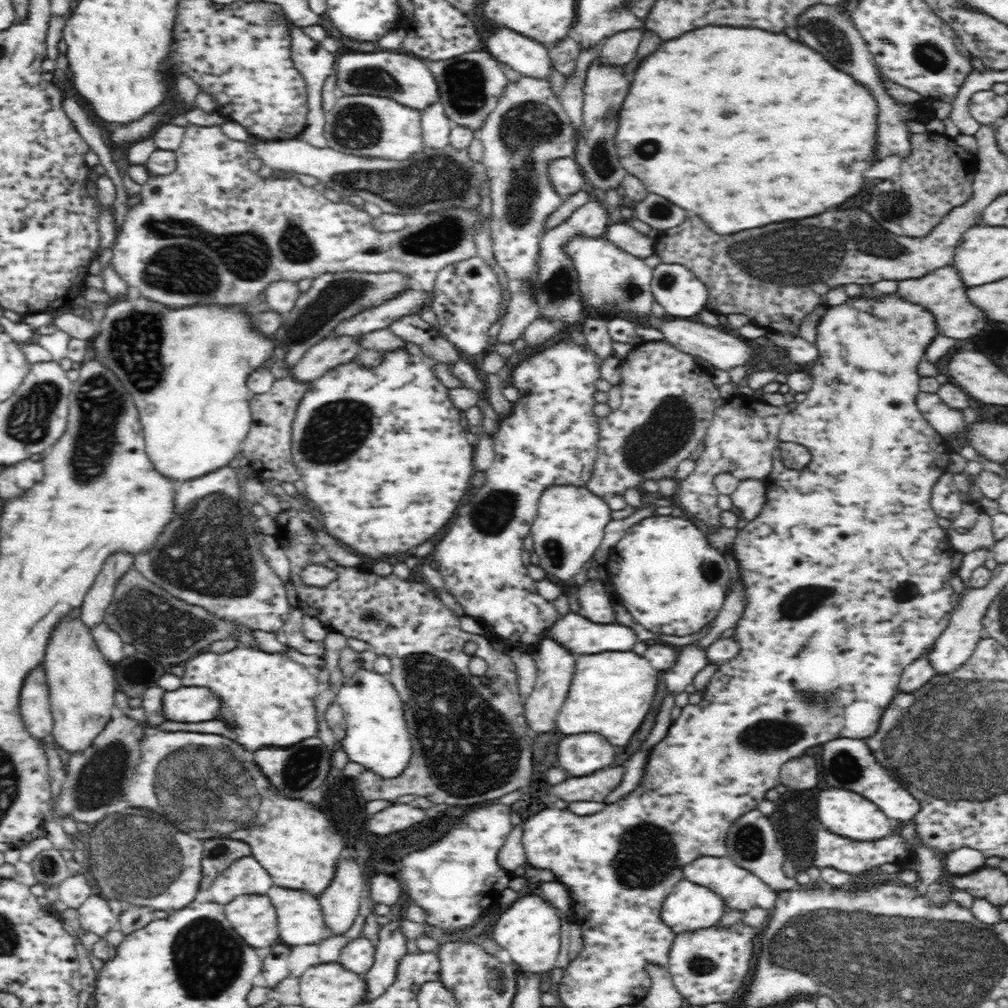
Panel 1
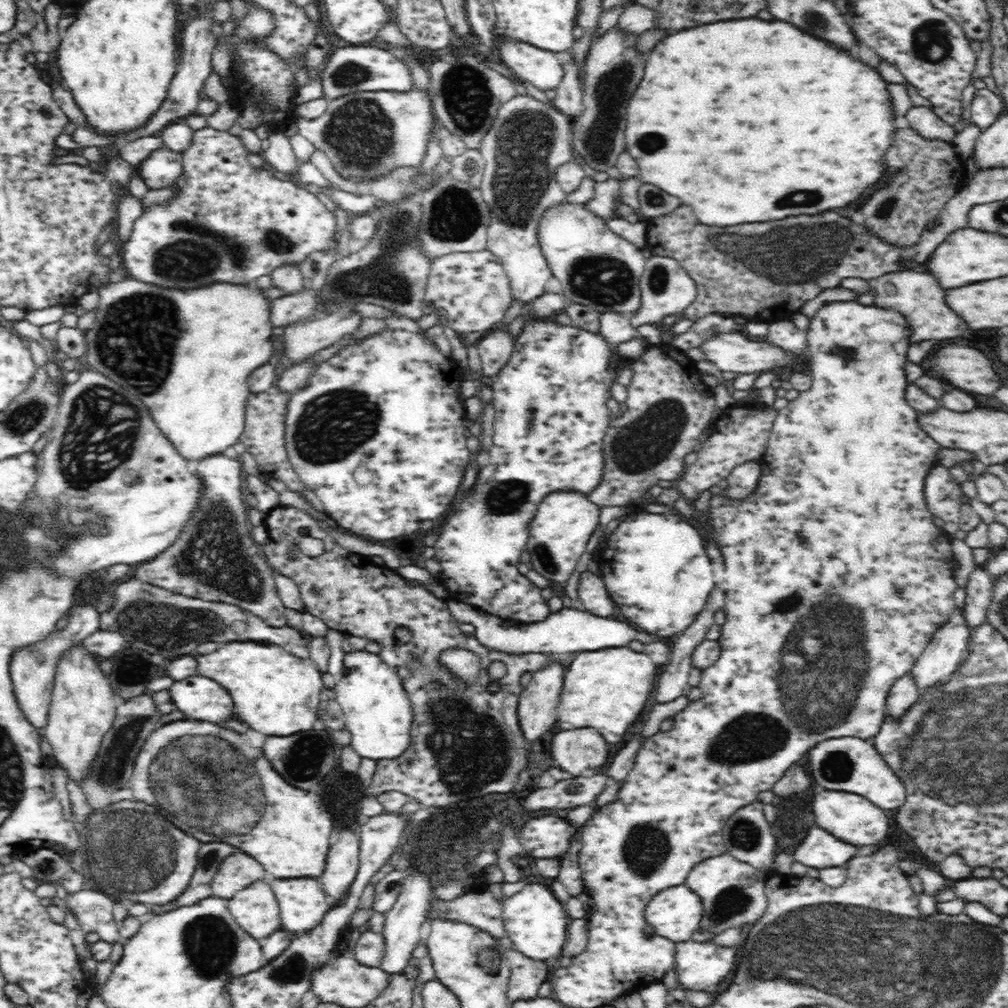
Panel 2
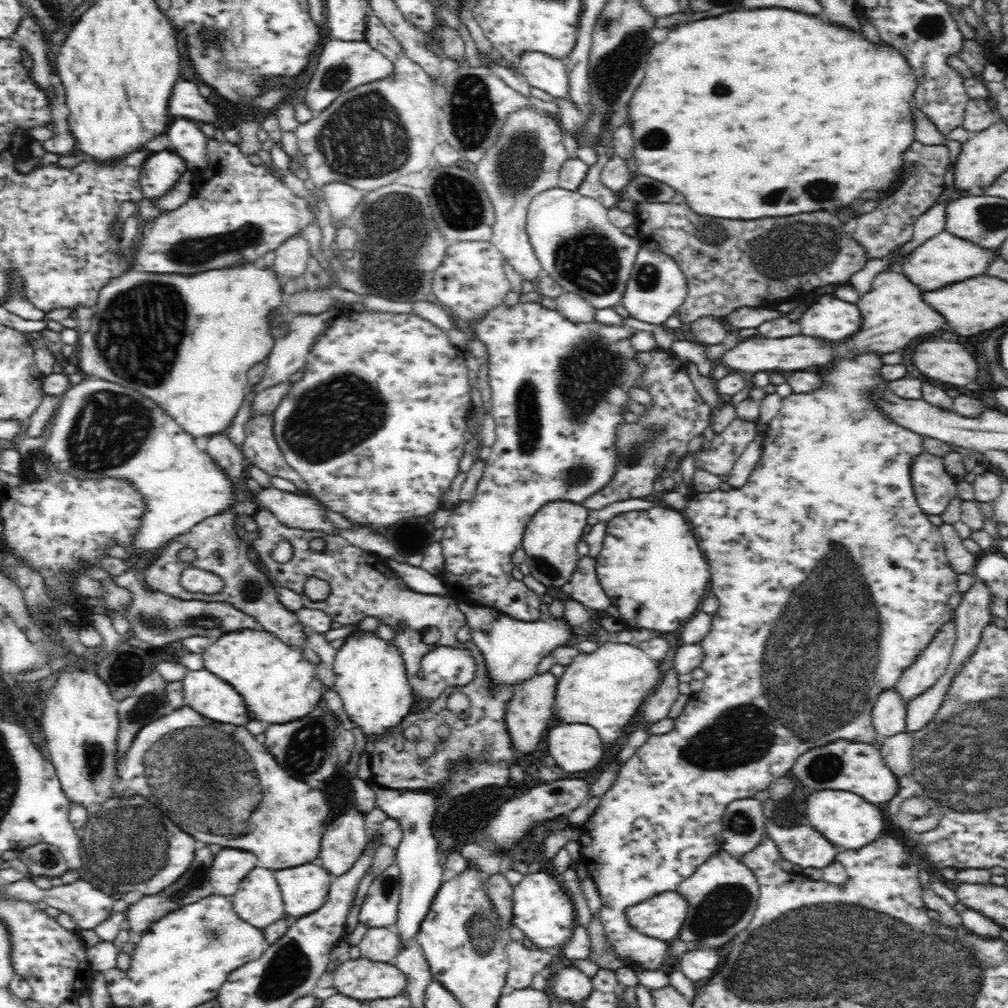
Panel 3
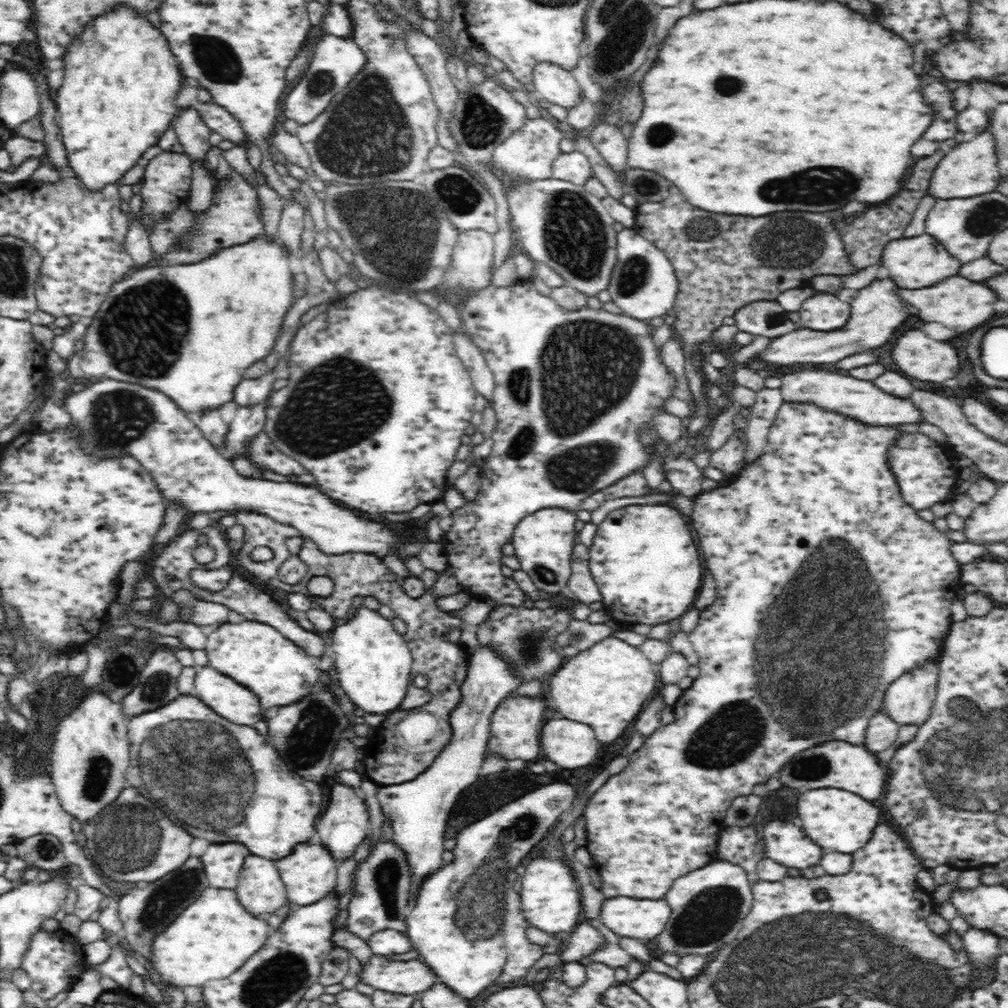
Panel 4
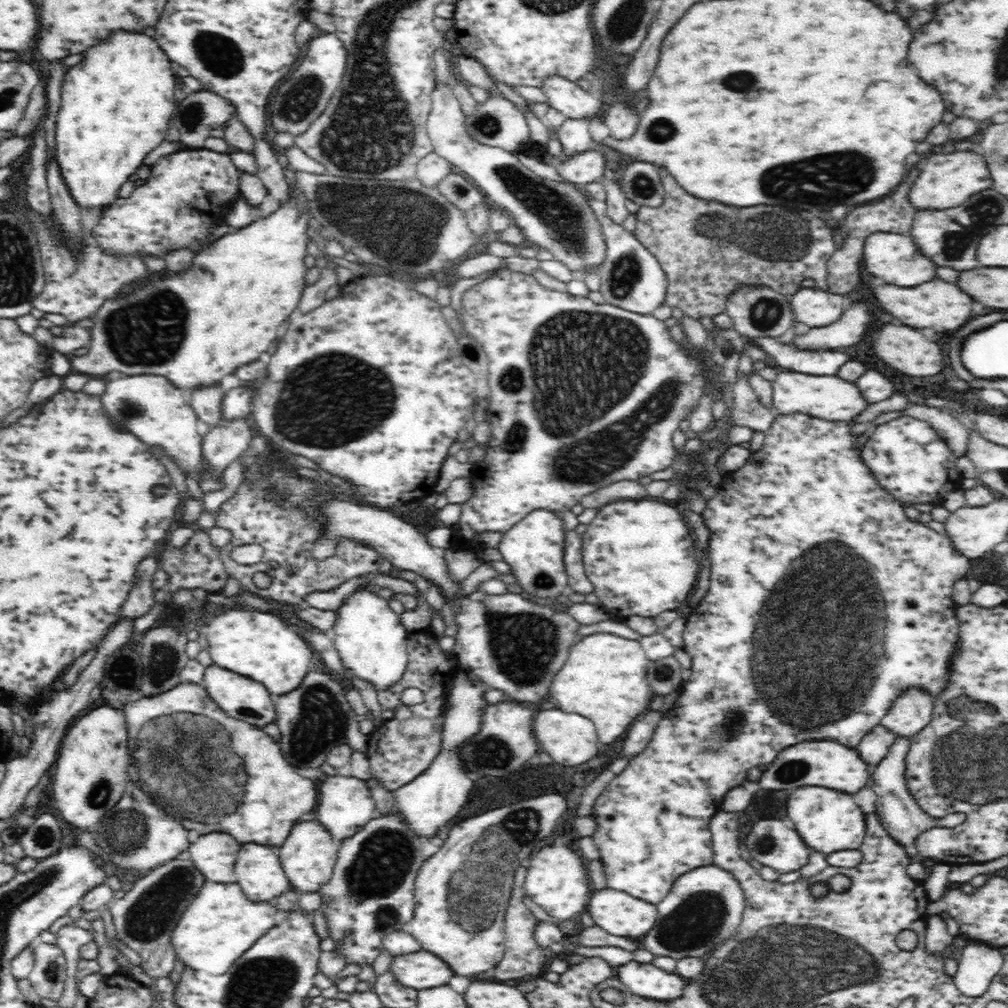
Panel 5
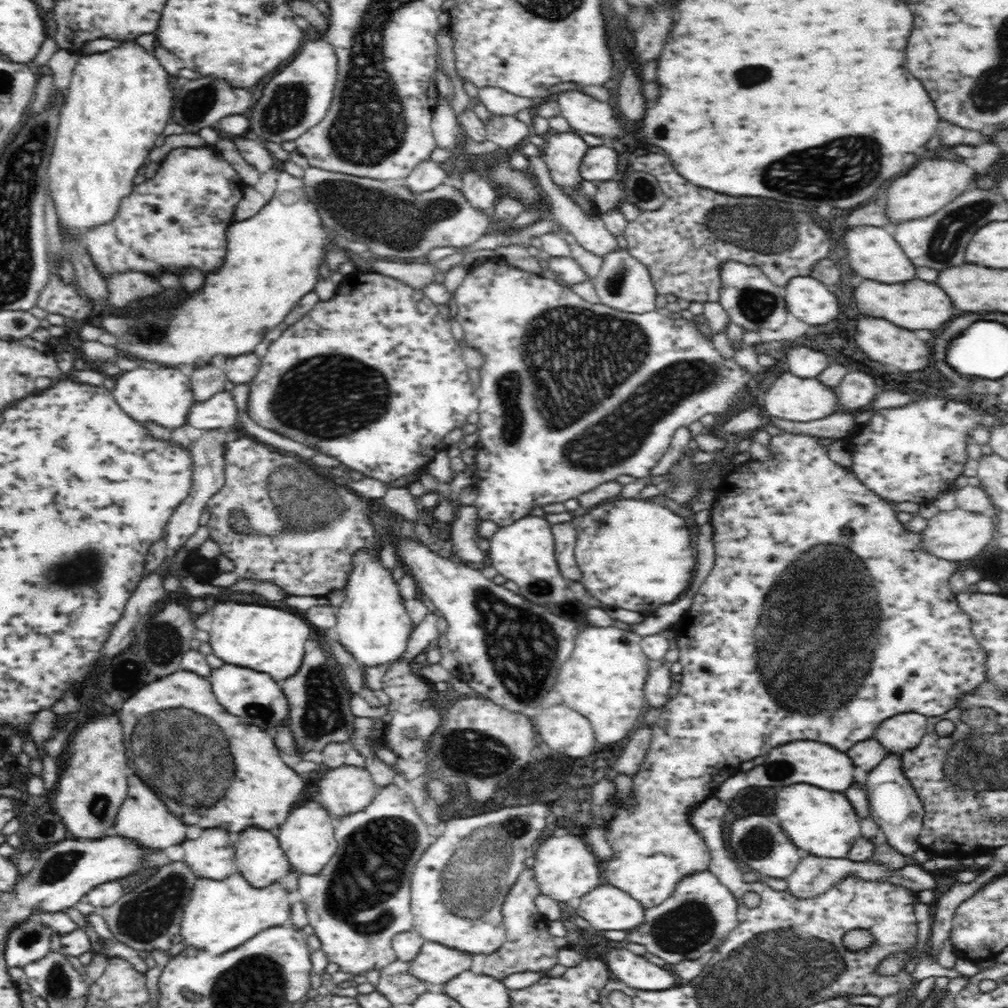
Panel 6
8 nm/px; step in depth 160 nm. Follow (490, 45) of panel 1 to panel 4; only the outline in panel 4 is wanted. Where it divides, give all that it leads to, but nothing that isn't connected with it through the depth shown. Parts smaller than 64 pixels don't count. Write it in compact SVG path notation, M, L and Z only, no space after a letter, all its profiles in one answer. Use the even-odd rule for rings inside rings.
M538 61L534 65L529 86L549 103L566 108L573 107L579 99L580 88L571 70L552 61Z

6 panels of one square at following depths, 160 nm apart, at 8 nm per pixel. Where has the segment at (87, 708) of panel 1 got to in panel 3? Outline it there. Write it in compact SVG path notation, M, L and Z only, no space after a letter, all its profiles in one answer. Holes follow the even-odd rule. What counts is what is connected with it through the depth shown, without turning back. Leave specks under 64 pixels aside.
M70 668L70 670L66 670L66 672L64 671L62 674L60 674L60 678L58 678L56 685L51 688L50 694L48 694L48 698L46 698L44 706L46 706L46 708L44 708L44 716L42 716L42 722L44 722L44 724L42 724L42 732L44 732L44 736L46 736L47 747L50 752L50 762L53 764L53 767L57 772L60 783L62 783L64 793L67 794L69 801L82 804L88 808L92 805L103 805L106 800L110 800L112 797L116 796L116 793L112 787L114 785L114 778L119 777L118 767L116 767L118 762L115 760L115 740L117 728L119 727L119 718L117 713L118 699L116 699L116 697L112 694L108 683L102 680L98 674L92 674L88 672L88 670Z

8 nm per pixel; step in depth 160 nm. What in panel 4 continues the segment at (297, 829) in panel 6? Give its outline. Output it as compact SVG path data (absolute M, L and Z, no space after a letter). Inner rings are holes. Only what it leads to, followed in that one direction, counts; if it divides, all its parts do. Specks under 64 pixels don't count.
M311 842L298 846L287 858L276 860L276 869L280 873L280 879L282 879L287 891L288 905L310 906L334 890L337 880L335 861L324 847Z

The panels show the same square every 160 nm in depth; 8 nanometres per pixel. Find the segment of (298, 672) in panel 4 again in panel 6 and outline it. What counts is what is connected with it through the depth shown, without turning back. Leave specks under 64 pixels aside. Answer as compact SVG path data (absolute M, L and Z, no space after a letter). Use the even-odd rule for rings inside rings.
M232 601L217 603L209 611L212 614L210 646L213 655L224 664L263 672L278 684L292 678L300 670L306 653L306 642L312 638L312 627L303 618L278 608L234 604Z

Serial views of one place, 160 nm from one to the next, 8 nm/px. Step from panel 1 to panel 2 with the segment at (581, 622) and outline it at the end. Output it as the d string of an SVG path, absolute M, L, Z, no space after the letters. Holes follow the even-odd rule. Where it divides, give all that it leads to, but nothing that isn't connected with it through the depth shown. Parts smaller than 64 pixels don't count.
M452 598L447 599L448 608L459 622L474 625L475 635L486 647L508 653L542 653L564 657L570 652L594 652L602 648L624 648L638 638L638 628L630 628L624 622L610 618L594 618L588 612L578 612L570 607L564 607L558 612L552 612L546 620L529 624L514 624L503 622L502 619L477 610L472 606L458 603Z

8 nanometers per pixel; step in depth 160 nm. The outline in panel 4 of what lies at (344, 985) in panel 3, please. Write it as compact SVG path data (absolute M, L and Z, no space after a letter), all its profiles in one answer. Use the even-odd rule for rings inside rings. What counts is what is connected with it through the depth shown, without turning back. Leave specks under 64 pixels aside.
M372 955L358 974L360 984L372 990L383 990L390 994L416 996L429 989L436 978L422 960L398 962L384 956Z

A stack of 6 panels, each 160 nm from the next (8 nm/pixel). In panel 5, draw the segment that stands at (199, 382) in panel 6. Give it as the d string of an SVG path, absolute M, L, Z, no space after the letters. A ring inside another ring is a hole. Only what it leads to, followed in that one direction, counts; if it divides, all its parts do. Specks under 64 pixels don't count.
M220 385L213 388L201 389L187 395L187 399L194 409L198 420L202 420L208 426L220 426L224 420L224 411L222 411L222 400L225 394Z

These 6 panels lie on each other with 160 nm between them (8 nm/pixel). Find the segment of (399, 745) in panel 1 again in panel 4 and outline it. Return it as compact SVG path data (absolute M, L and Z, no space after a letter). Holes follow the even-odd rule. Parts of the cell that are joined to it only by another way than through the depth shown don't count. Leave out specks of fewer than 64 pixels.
M361 606L352 620L336 623L328 633L328 653L334 658L337 684L366 716L386 716L398 710L408 692L413 656L401 634L378 611Z

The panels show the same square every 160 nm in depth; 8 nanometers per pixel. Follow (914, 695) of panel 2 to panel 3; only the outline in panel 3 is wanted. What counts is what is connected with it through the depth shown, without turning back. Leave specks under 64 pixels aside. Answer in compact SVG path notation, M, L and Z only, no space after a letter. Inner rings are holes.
M896 687L881 691L872 710L872 724L879 738L906 731L907 700Z

